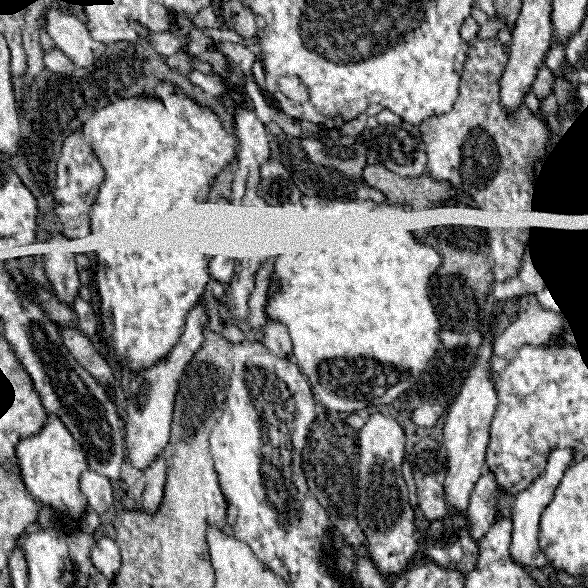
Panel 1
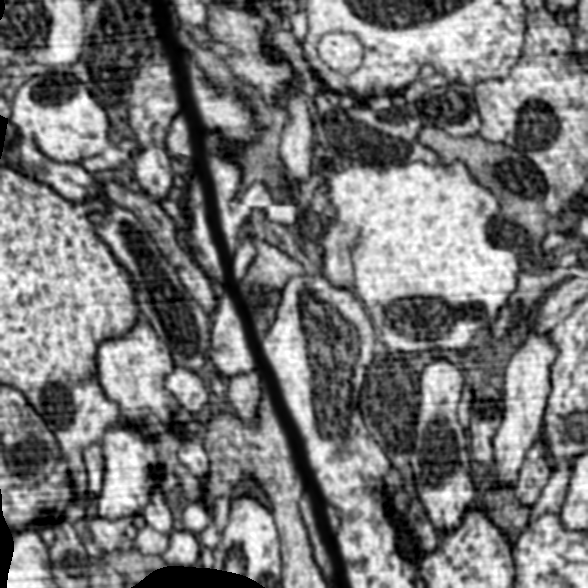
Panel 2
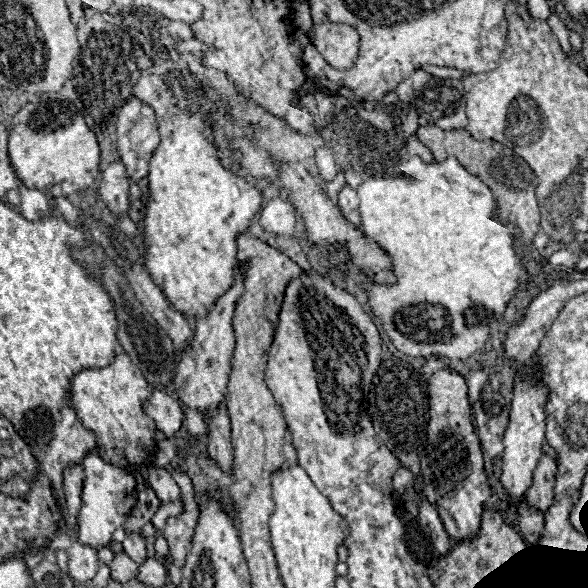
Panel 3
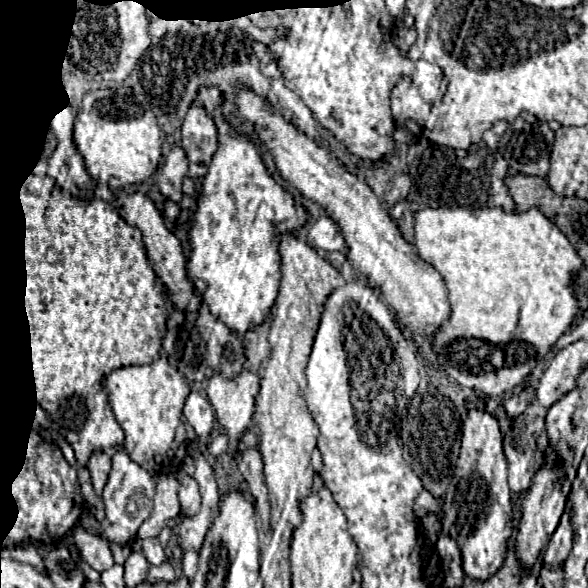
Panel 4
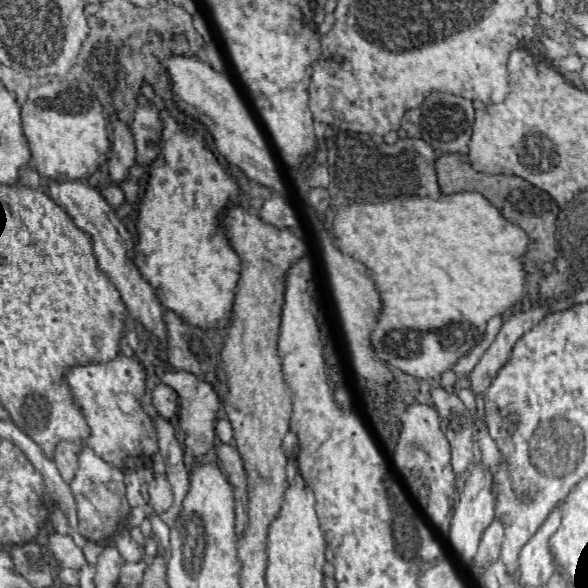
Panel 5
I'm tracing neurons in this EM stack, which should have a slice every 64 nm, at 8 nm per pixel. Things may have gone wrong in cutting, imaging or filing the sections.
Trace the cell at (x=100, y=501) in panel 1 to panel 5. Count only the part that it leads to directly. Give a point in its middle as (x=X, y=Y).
(x=166, y=400)

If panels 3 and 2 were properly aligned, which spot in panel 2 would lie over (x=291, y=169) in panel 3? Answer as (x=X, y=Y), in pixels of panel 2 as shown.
(x=263, y=158)

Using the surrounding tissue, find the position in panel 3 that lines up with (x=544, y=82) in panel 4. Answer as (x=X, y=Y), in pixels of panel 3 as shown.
(x=450, y=31)

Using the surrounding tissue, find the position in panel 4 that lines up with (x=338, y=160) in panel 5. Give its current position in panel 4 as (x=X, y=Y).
(x=420, y=169)

